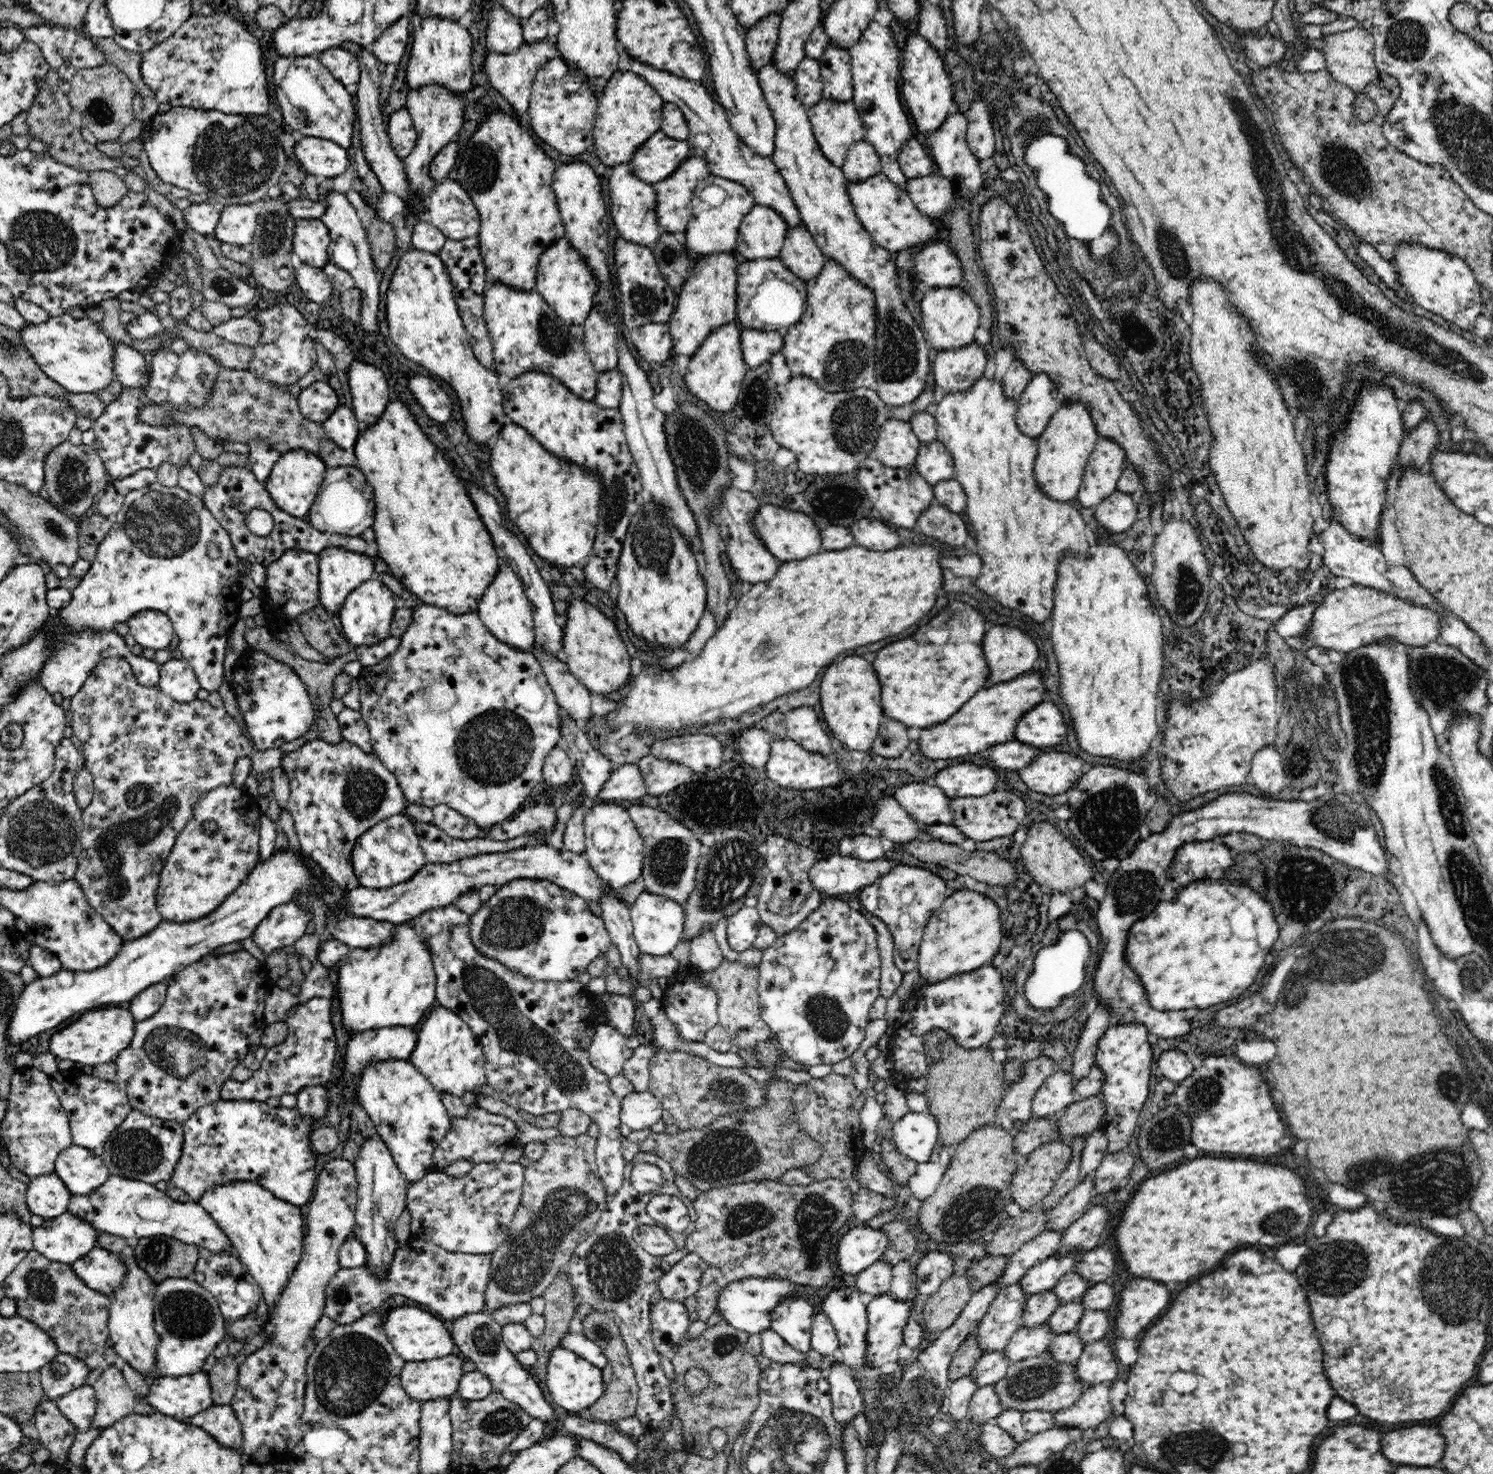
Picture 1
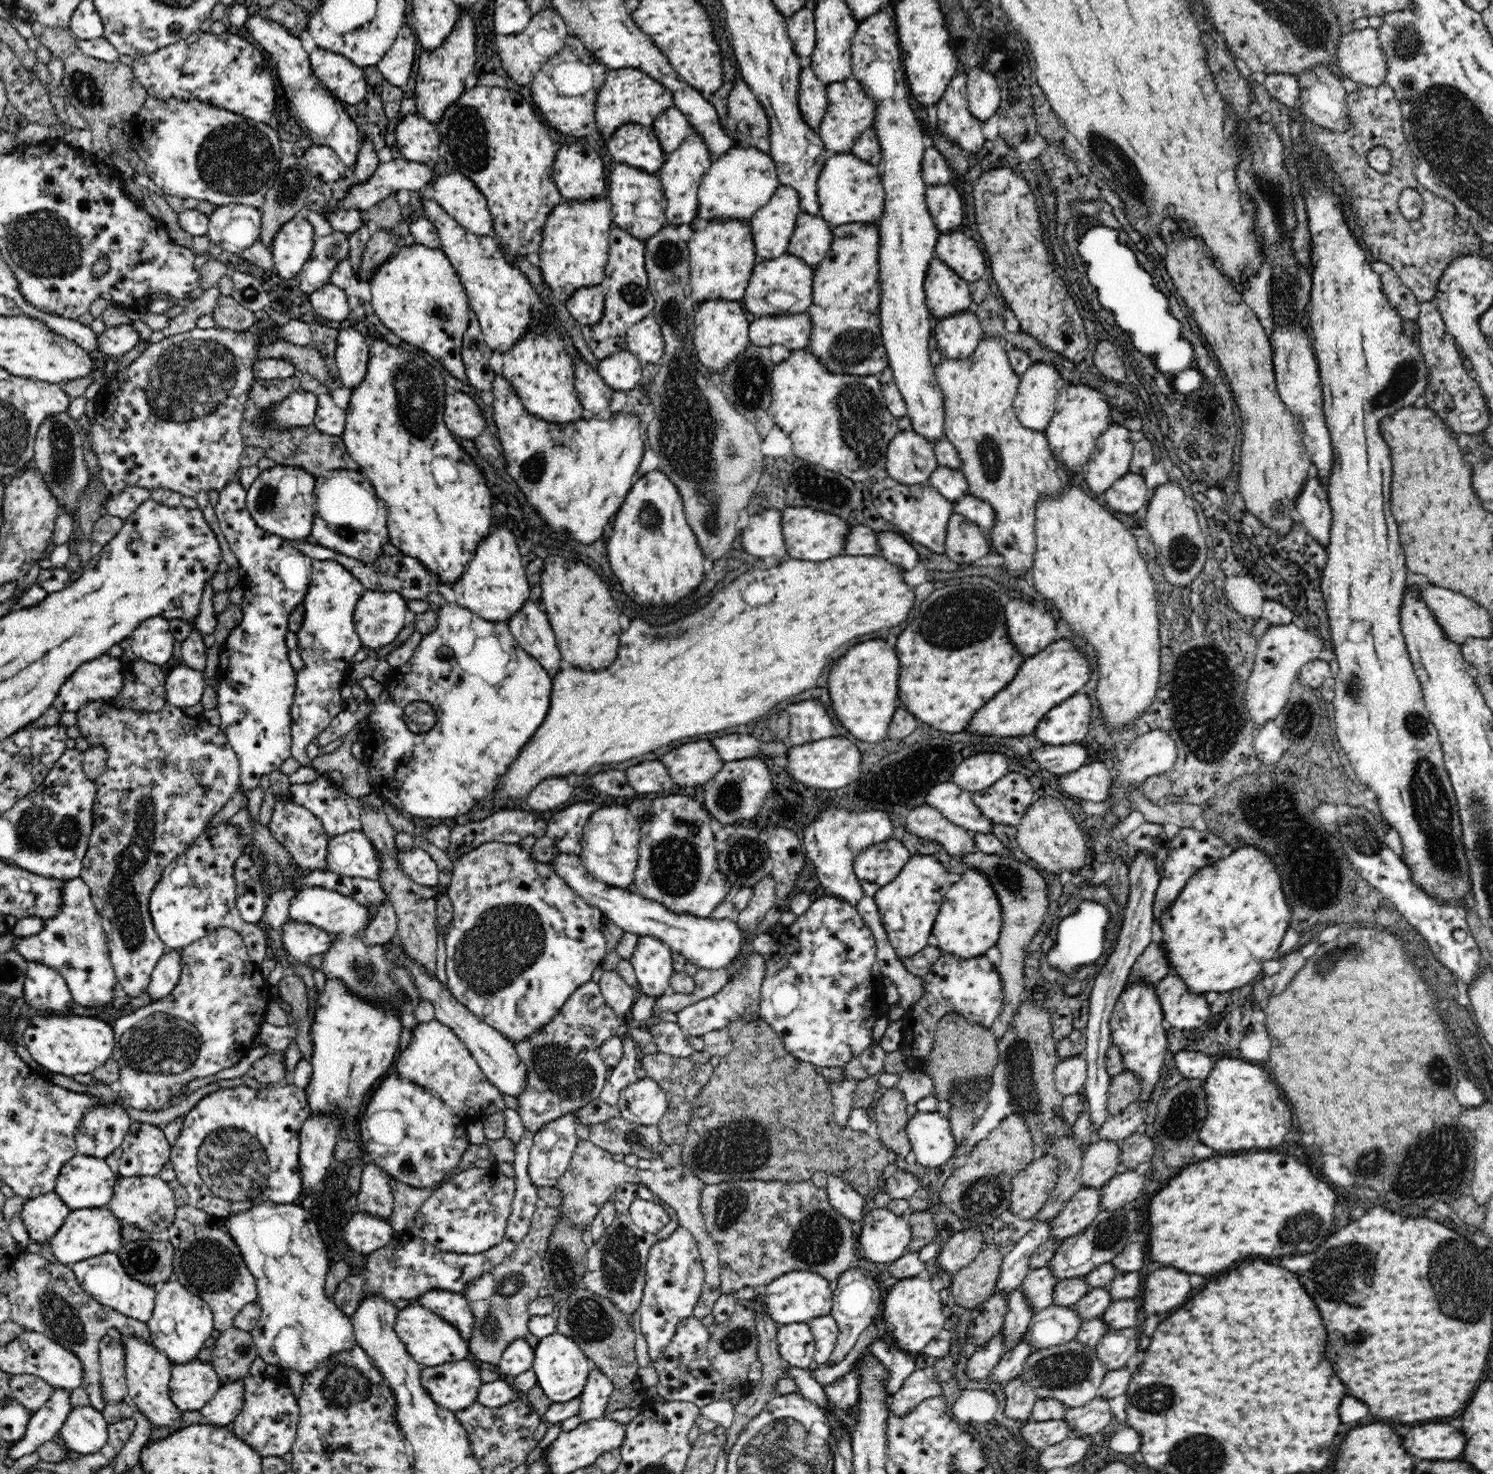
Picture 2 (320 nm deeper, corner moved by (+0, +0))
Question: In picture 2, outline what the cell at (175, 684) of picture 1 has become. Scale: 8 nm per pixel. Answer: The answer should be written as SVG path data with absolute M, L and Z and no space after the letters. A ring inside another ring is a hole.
M177 663L170 666L166 676L165 692L168 703L184 710L200 702L207 686L202 671Z

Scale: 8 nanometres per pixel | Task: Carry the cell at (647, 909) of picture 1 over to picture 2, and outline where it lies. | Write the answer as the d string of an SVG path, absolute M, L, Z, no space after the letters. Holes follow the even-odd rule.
M650 936L639 938L631 958L640 992L654 1000L675 992L671 985L672 953L670 947Z

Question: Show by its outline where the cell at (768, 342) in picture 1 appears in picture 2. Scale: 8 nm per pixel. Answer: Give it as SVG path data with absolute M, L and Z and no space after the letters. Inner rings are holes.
M807 310L799 314L751 317L749 340L756 346L782 344L791 351L809 346L814 328Z

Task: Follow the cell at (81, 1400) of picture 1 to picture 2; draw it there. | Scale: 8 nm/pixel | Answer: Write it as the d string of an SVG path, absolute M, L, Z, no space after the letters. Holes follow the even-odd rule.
M92 1406L74 1408L58 1434L58 1442L82 1455L97 1453L108 1442L109 1424Z

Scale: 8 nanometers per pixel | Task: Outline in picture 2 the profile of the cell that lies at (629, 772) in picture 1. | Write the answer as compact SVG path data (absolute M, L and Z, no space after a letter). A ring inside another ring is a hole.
M659 759L631 765L625 773L632 789L642 796L668 791L675 784L666 765Z

